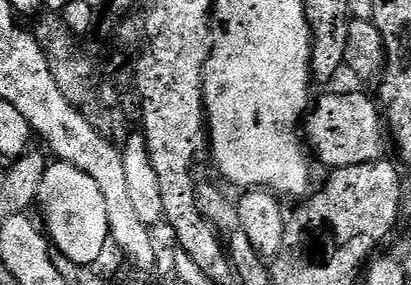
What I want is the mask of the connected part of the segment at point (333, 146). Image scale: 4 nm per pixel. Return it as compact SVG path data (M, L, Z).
M340 91L337 95L324 95L311 104L302 123L302 135L315 162L320 162L324 169L366 165L385 158L386 124L377 100L368 95L360 91Z

